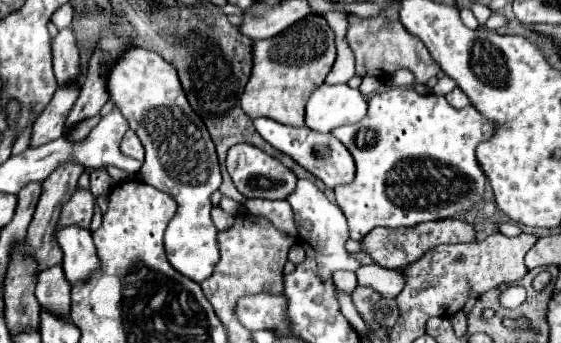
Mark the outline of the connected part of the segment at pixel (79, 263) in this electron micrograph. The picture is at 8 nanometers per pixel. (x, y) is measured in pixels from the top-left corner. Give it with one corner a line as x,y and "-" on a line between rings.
65,226
57,232
57,242
63,250
63,272
73,284
77,280
87,280
87,274
99,264
91,232
79,226

